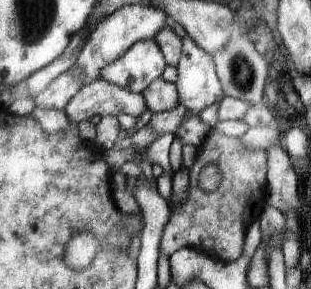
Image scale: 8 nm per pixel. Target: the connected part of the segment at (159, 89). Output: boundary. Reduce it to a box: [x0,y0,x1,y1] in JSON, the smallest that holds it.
[141,66,179,112]

